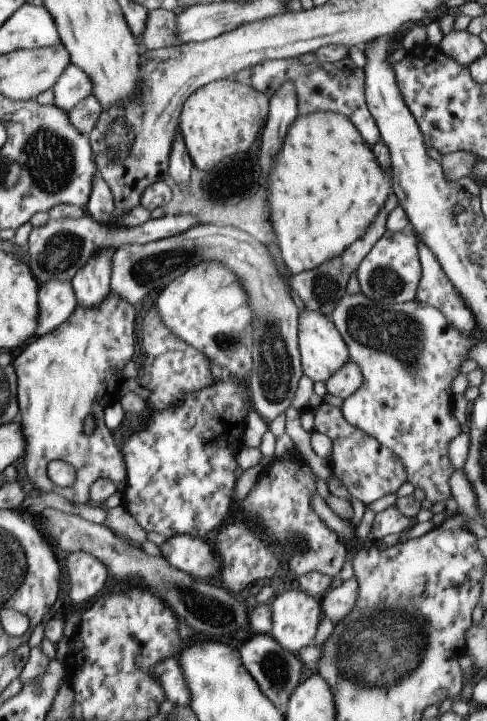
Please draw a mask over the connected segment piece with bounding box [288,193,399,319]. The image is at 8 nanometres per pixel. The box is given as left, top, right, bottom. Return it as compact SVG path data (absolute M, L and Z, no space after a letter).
M394 193L390 194L388 200L386 200L386 204L382 206L382 210L378 213L377 218L370 224L368 232L354 242L350 248L346 248L346 252L342 254L342 256L320 264L318 268L301 272L298 276L292 276L292 273L288 274L289 287L296 292L308 310L320 312L322 316L326 316L326 318L329 319L331 318L332 310L338 306L338 302L340 302L340 299L346 294L346 284L348 284L351 275L356 272L359 264L364 260L368 252L372 250L376 241L387 231L386 218L388 218L388 214L398 205L396 195Z

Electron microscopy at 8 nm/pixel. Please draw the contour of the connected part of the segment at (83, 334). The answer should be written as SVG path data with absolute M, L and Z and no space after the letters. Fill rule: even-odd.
M110 292L102 300L102 304L96 304L94 307L78 305L65 323L46 335L36 337L36 340L26 346L13 360L17 376L17 400L20 406L18 421L22 424L22 434L26 436L24 464L30 482L40 495L54 492L72 502L74 506L82 506L82 504L90 503L92 482L98 479L110 479L110 482L116 484L117 487L124 482L126 478L124 457L120 447L116 446L111 431L110 442L108 442L108 430L104 426L102 410L121 400L120 386L125 380L122 370L134 356L134 320L136 320L138 310L139 307L122 300L122 296L116 296ZM88 416L93 417L98 438L84 433L84 422ZM92 448L98 448L102 454L92 452ZM54 460L64 460L75 468L76 480L71 487L56 486L48 478L47 466Z

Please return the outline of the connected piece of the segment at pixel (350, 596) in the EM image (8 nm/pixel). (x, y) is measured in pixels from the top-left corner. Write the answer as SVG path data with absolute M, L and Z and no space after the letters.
M355 576L330 589L320 601L323 616L330 618L334 624L342 622L354 610L358 600L359 584Z

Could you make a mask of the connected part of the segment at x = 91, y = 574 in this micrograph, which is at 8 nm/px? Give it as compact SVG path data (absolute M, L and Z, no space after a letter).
M80 550L67 555L66 566L70 580L68 594L74 606L90 602L104 590L109 574L102 560Z

